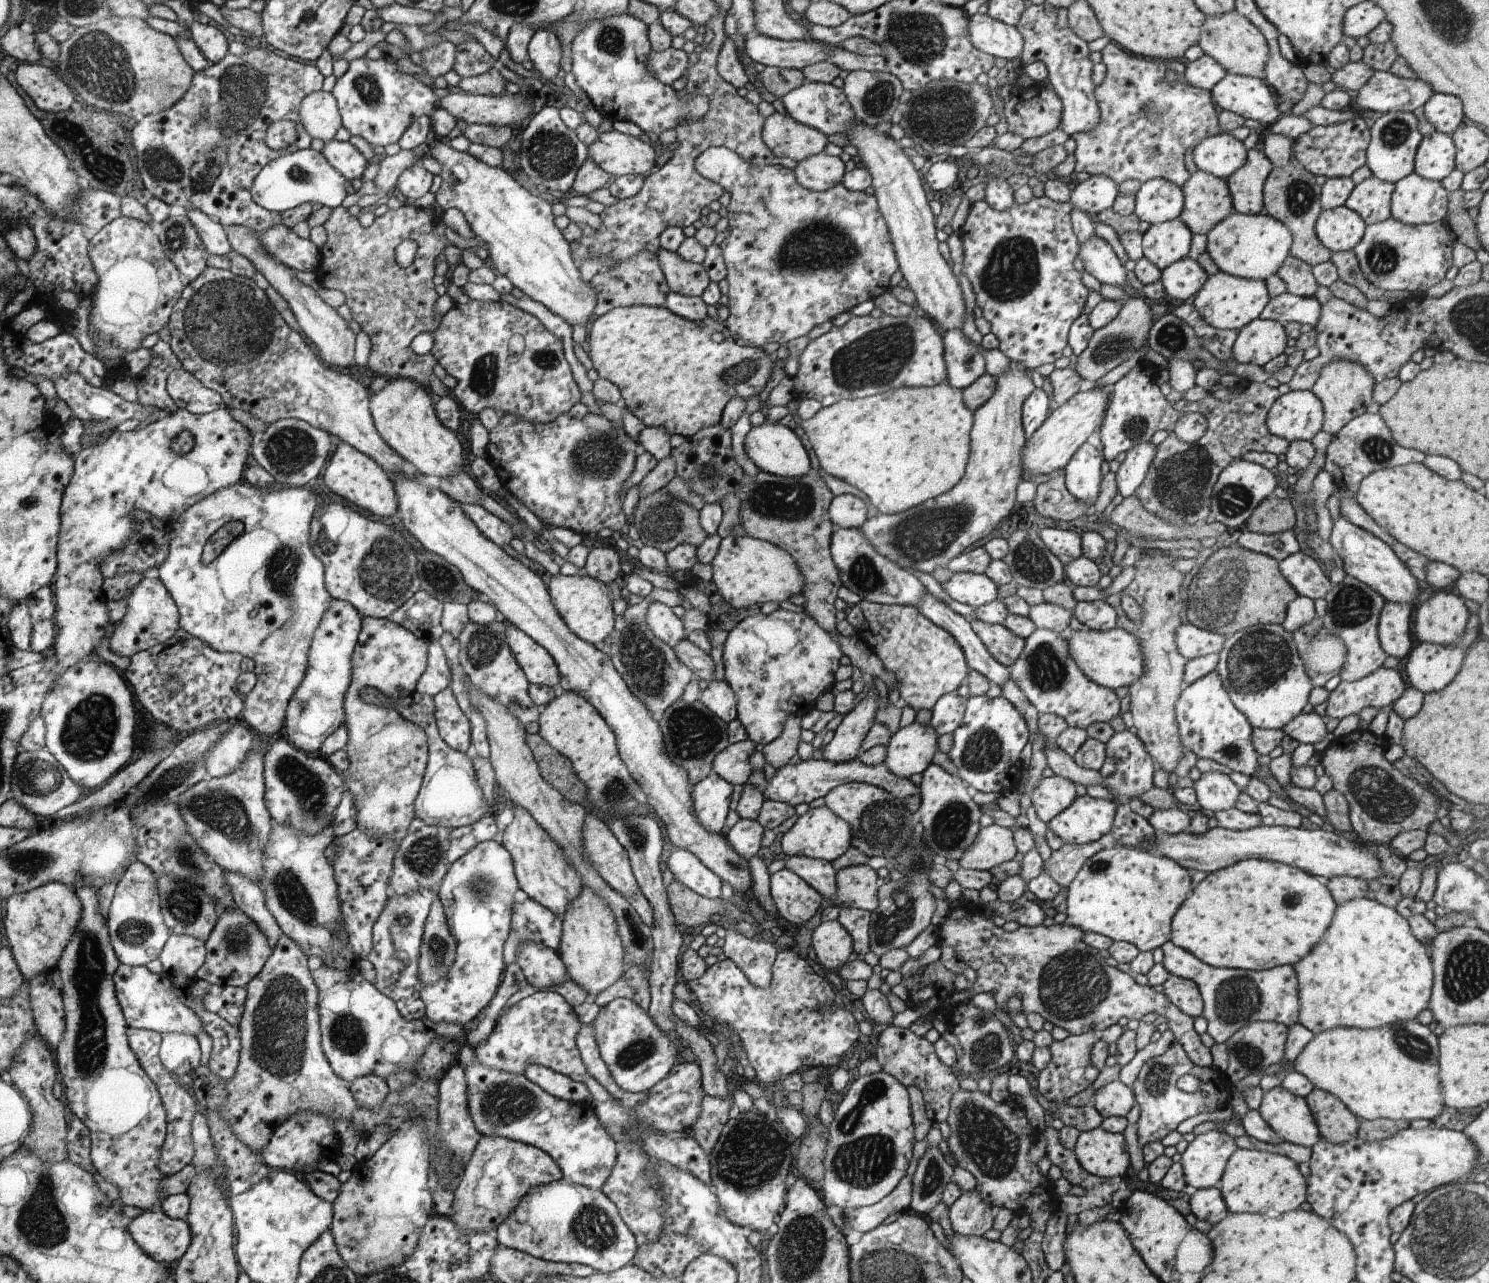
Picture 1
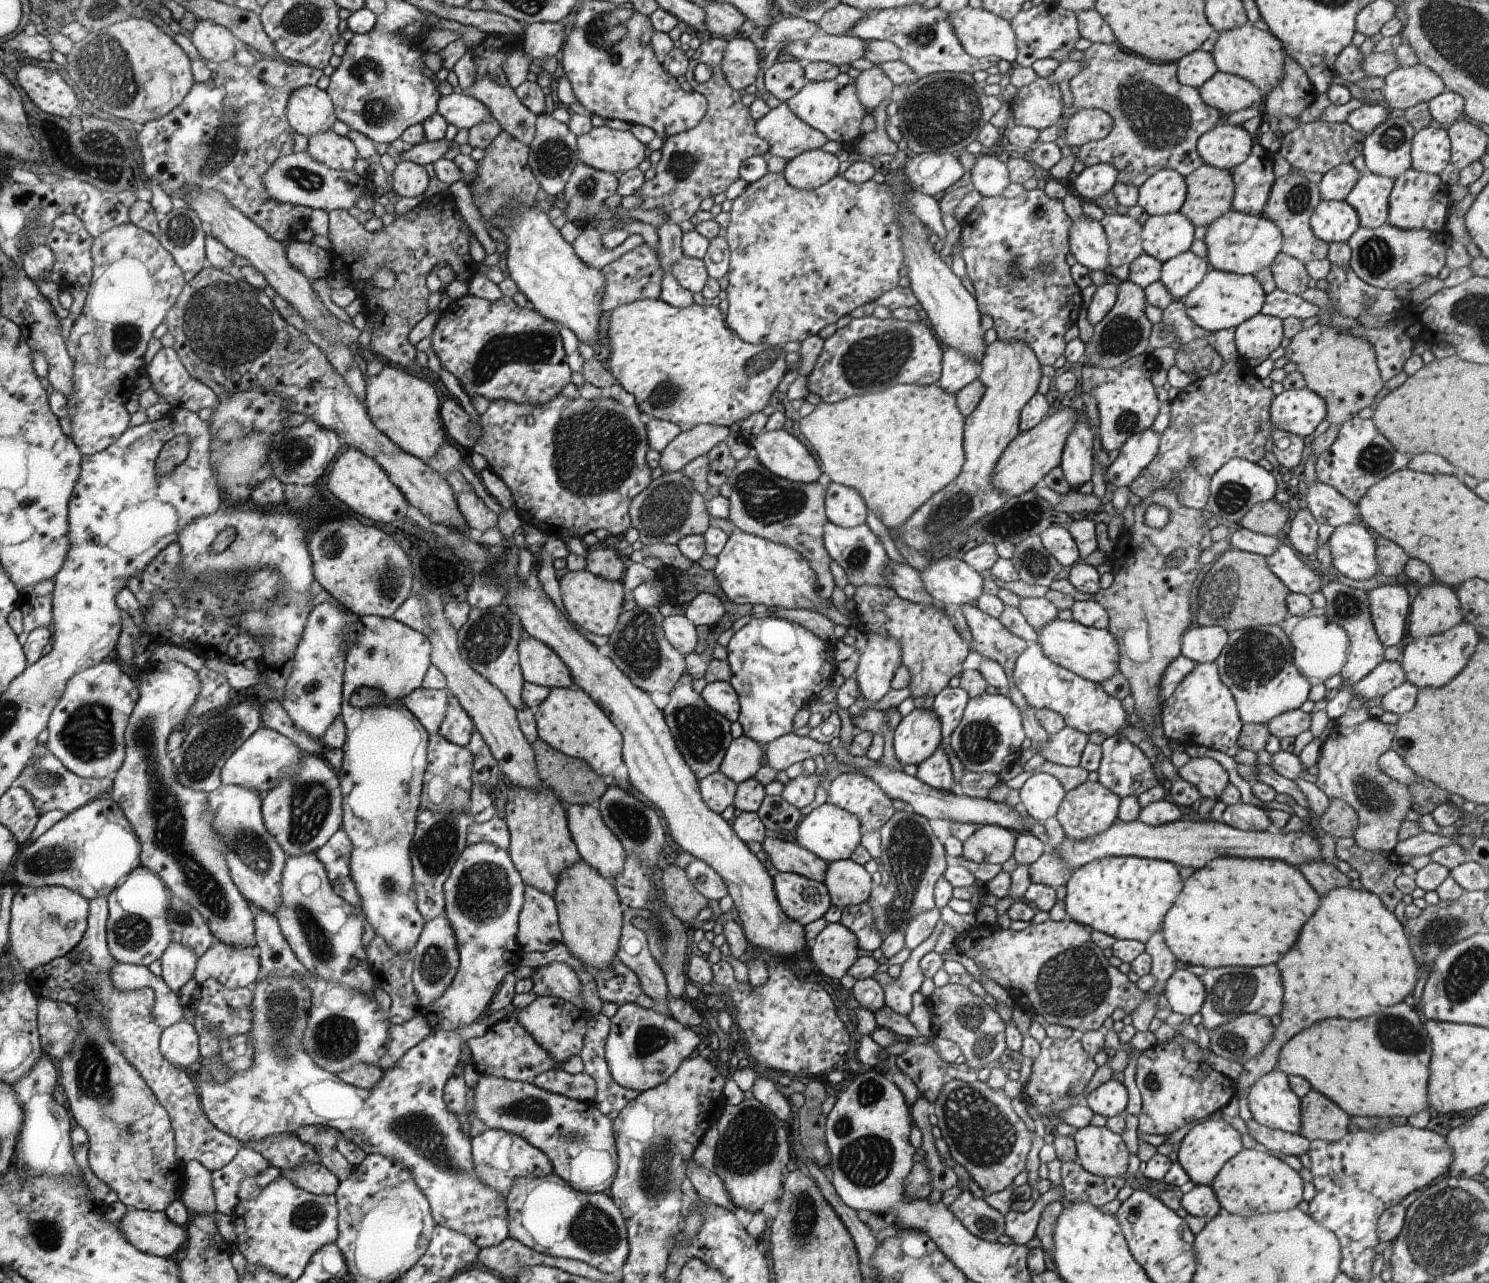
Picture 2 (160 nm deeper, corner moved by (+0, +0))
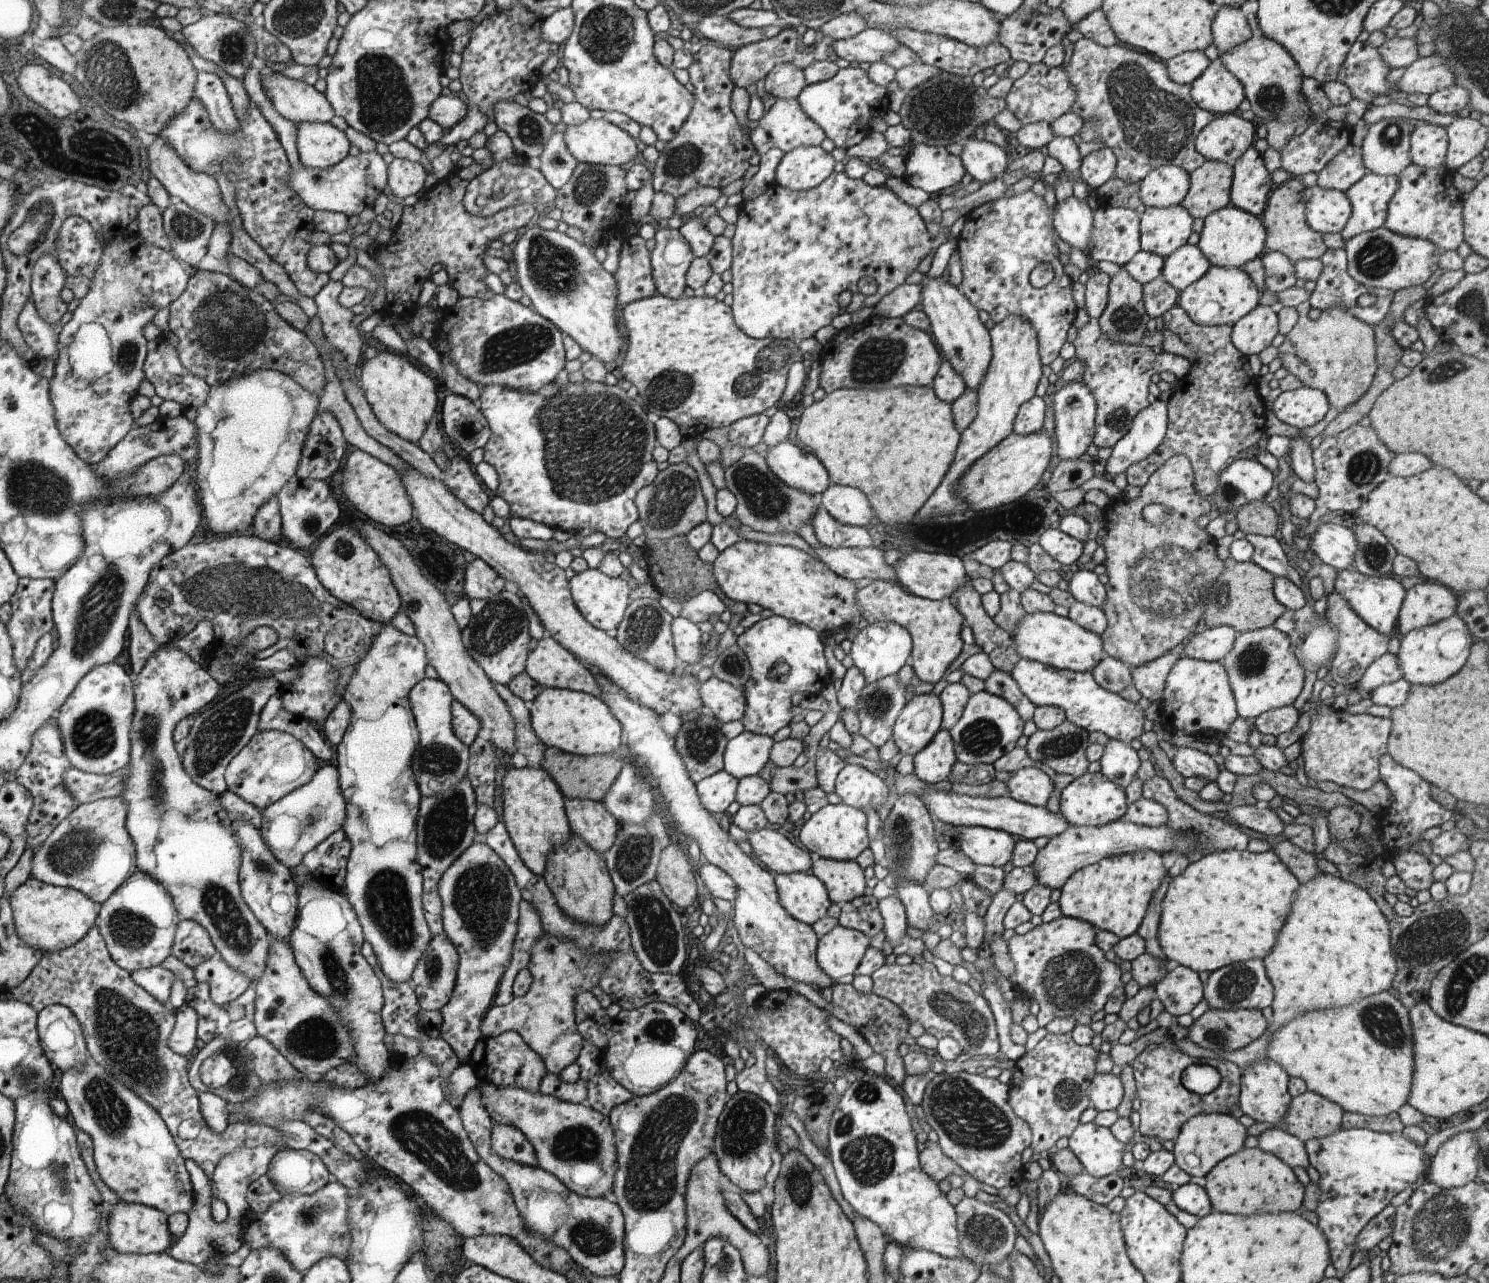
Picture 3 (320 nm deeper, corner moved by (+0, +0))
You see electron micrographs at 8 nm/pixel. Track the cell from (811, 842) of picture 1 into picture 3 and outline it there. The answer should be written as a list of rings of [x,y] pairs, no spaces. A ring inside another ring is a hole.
[[[831,804],[820,809],[804,823],[798,836],[800,842],[816,857],[835,861],[855,861],[860,853],[869,846],[866,832],[866,814],[861,808],[844,804]]]

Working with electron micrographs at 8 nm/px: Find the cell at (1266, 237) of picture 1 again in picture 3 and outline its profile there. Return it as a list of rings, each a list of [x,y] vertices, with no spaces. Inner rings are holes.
[[[1230,204],[1212,212],[1203,220],[1200,240],[1197,245],[1211,265],[1241,268],[1243,264],[1259,257],[1264,252],[1266,235],[1261,217],[1254,216]]]

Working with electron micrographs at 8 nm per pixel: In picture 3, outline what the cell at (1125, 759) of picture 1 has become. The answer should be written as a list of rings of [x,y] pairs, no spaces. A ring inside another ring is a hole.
[[[1112,739],[1105,746],[1103,755],[1100,757],[1101,771],[1106,778],[1118,783],[1125,789],[1129,782],[1136,776],[1140,766],[1140,758],[1137,750],[1130,743]]]

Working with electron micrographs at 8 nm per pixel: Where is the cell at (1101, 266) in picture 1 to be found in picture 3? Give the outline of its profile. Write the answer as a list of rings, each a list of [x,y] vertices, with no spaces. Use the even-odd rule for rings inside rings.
[[[1074,195],[1053,208],[1053,228],[1069,246],[1079,248],[1088,255],[1093,244],[1093,210],[1086,199]]]

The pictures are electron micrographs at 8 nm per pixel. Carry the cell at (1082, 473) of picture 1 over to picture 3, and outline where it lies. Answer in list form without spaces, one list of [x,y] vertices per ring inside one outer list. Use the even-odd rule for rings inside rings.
[[[1082,380],[1065,383],[1054,394],[1052,408],[1055,416],[1055,435],[1058,442],[1058,454],[1061,460],[1075,461],[1086,452],[1089,444],[1093,442],[1095,433],[1095,418],[1097,402]]]

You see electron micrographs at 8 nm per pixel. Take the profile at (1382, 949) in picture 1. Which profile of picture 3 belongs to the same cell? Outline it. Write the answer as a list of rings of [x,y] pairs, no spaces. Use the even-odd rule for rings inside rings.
[[[1330,870],[1312,877],[1308,882],[1300,883],[1291,904],[1290,914],[1287,916],[1288,924],[1284,923],[1282,930],[1278,932],[1272,954],[1263,958],[1267,977],[1274,987],[1272,1004],[1274,1022],[1259,1039],[1240,1050],[1232,1052],[1213,1050],[1213,1053],[1221,1059],[1235,1062],[1242,1073],[1250,1063],[1268,1057],[1266,1047],[1269,1036],[1290,1019],[1306,1011],[1324,1010],[1332,1006],[1350,1006],[1358,998],[1388,991],[1393,985],[1397,964],[1392,954],[1389,922],[1366,889],[1345,881],[1338,873]]]

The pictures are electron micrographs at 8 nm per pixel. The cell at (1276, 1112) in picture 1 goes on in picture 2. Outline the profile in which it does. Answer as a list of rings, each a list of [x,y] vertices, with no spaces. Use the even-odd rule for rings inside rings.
[[[1278,1068],[1250,1087],[1248,1108],[1253,1119],[1268,1128],[1301,1134],[1301,1099],[1290,1088],[1288,1075]]]

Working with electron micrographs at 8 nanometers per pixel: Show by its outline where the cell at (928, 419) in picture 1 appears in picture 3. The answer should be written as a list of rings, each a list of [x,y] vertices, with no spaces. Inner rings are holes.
[[[899,386],[889,389],[841,388],[805,408],[796,430],[800,444],[810,448],[835,485],[861,490],[872,505],[875,516],[888,527],[905,526],[938,488],[954,460],[961,434],[954,426],[951,404],[942,402],[932,386]]]

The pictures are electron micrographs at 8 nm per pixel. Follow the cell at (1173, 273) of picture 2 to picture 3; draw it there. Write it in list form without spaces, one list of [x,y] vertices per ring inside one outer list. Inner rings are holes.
[[[1186,243],[1163,259],[1161,274],[1169,285],[1180,292],[1202,278],[1210,267],[1210,261],[1200,247]]]

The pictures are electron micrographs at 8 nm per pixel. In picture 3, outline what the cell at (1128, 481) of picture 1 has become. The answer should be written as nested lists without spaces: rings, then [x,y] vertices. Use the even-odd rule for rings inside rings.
[[[1152,398],[1150,404],[1134,417],[1130,430],[1127,430],[1127,433],[1113,446],[1113,451],[1107,459],[1106,465],[1109,478],[1116,478],[1119,473],[1125,472],[1129,466],[1135,462],[1140,462],[1150,453],[1153,453],[1166,436],[1168,419],[1167,402]]]

